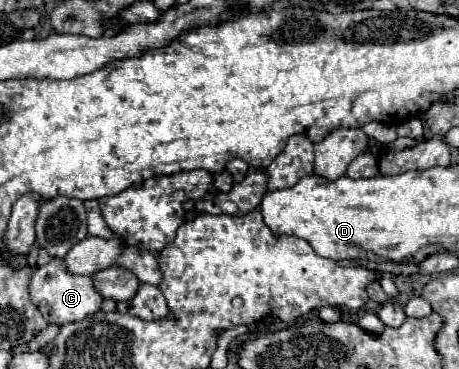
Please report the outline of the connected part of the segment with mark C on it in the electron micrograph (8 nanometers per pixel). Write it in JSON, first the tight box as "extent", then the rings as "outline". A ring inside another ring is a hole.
{"extent":[29,259,103,325],"outline":[[[51,259],[47,265],[43,265],[35,271],[31,285],[29,285],[29,293],[31,293],[33,303],[43,313],[43,317],[49,323],[57,323],[57,325],[81,321],[87,315],[97,313],[103,303],[101,293],[95,289],[93,277],[91,275],[71,275],[59,259]]]}

